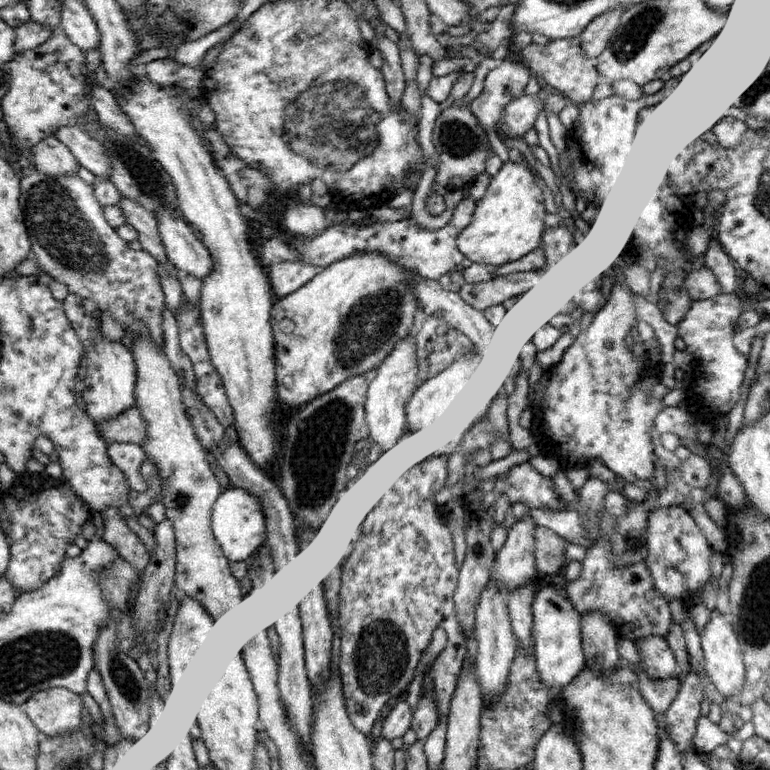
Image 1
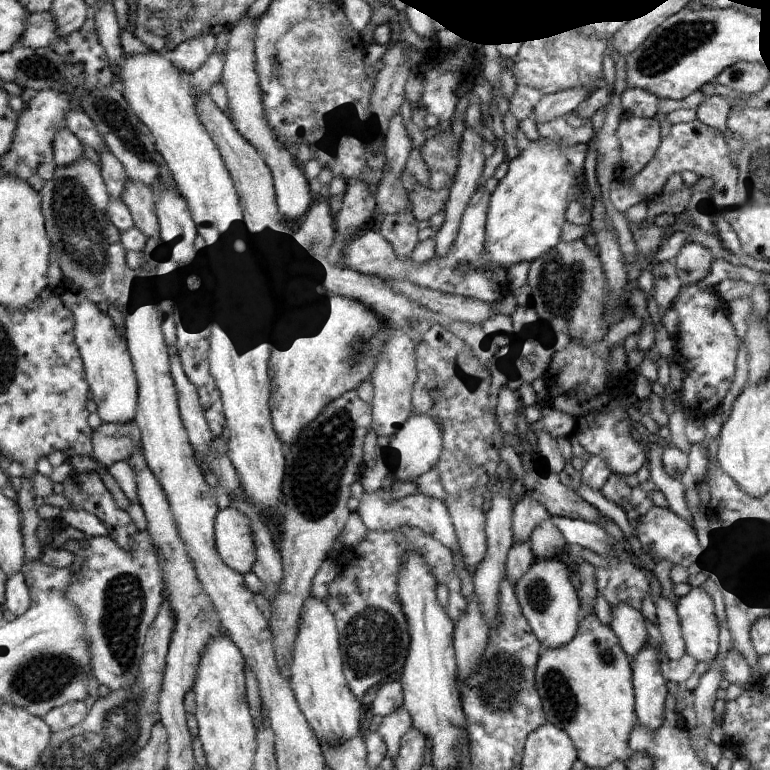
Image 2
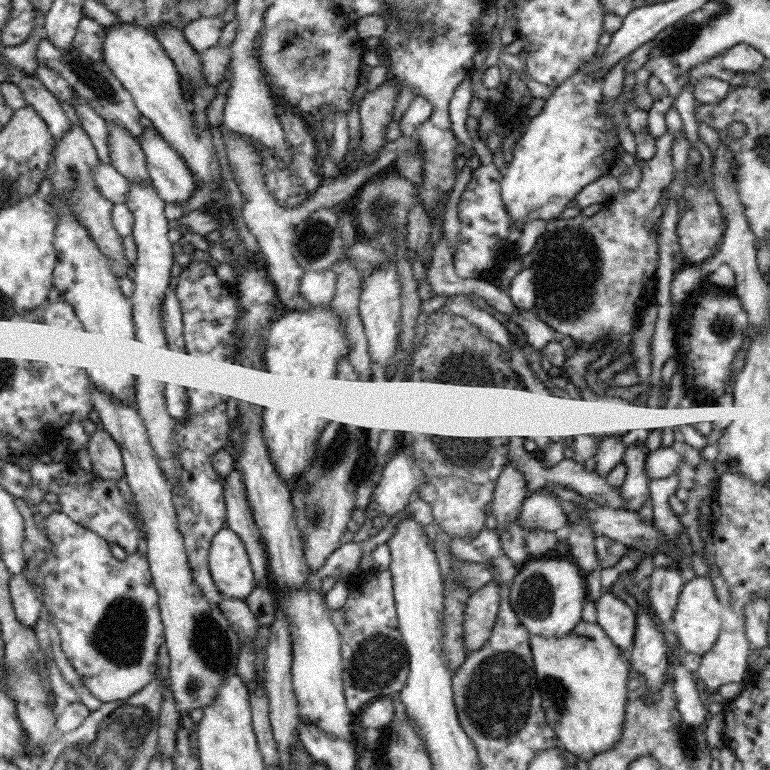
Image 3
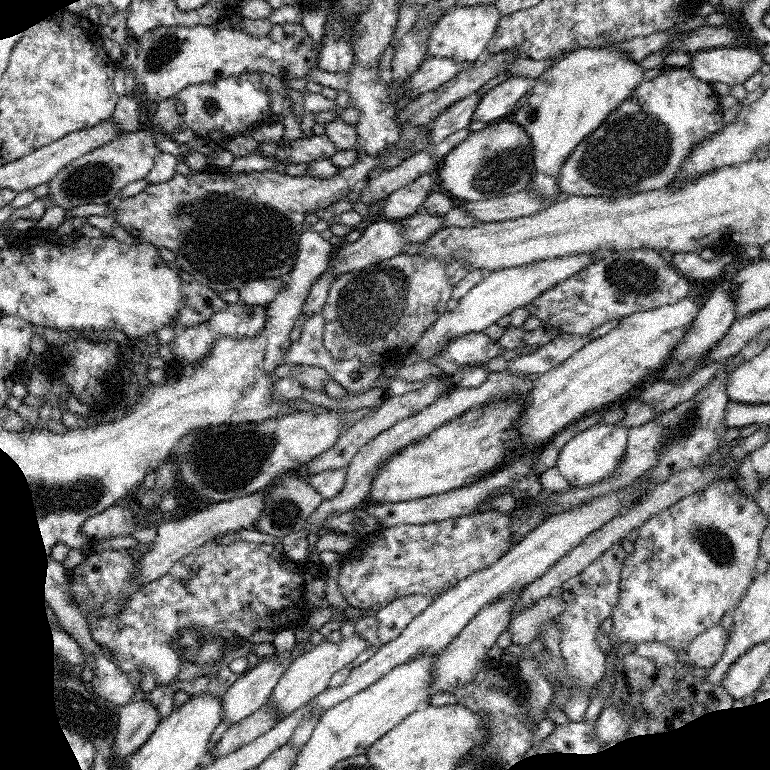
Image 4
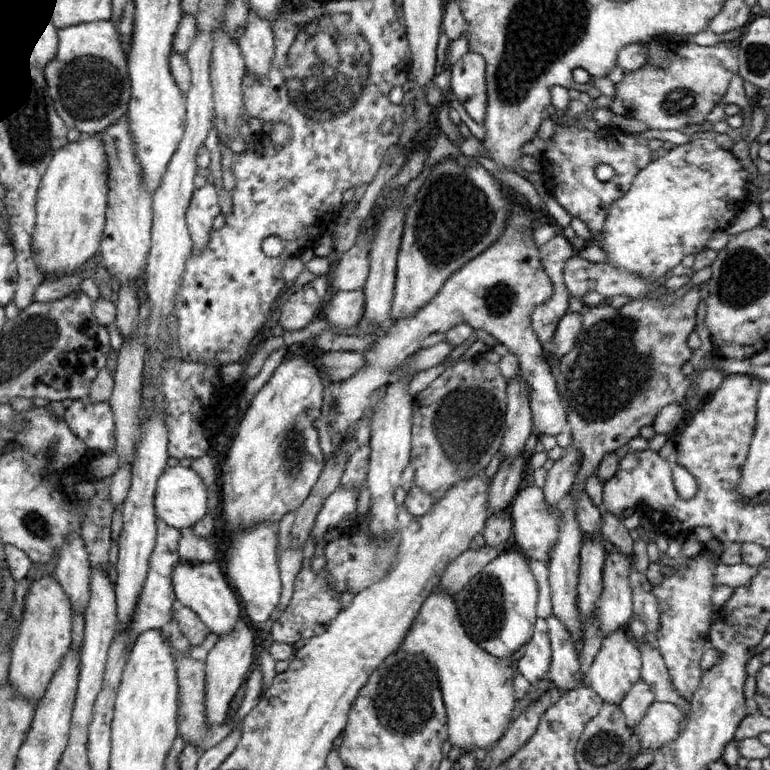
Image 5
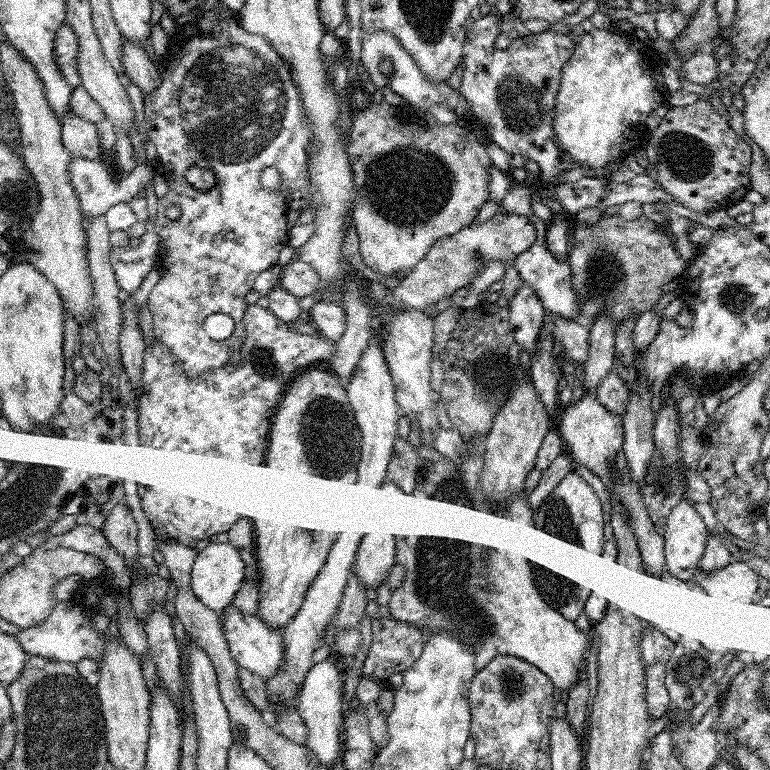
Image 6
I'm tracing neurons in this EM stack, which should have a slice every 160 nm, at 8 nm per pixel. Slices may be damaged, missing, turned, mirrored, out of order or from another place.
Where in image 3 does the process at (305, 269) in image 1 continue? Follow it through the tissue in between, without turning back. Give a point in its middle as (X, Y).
(319, 287)

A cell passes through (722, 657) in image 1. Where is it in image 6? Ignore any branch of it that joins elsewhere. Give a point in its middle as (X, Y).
(686, 538)

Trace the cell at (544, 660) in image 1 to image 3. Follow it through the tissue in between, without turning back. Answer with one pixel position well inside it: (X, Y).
(548, 592)

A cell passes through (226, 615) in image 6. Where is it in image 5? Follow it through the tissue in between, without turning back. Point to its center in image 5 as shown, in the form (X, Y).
(201, 587)

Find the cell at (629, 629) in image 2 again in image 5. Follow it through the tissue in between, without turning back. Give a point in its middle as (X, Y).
(534, 665)

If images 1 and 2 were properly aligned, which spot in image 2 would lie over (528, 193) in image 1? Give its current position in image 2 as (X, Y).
(531, 207)

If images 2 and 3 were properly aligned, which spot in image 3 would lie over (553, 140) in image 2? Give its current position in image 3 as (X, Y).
(554, 125)

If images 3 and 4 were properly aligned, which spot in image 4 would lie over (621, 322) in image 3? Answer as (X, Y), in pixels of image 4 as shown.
(255, 194)

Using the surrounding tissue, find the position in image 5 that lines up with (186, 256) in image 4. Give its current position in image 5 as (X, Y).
(616, 311)

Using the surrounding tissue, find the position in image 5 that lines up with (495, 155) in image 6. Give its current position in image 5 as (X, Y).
(554, 216)

